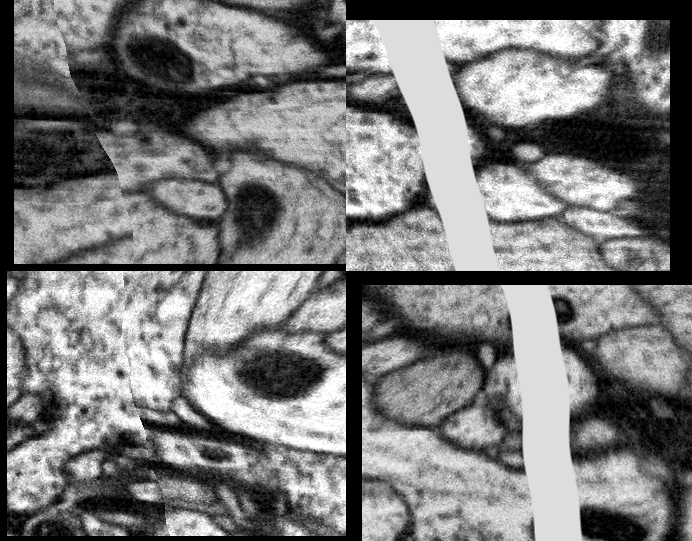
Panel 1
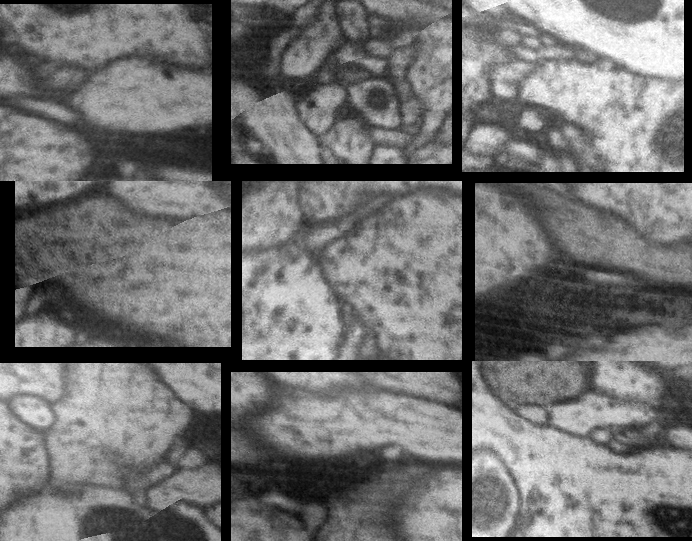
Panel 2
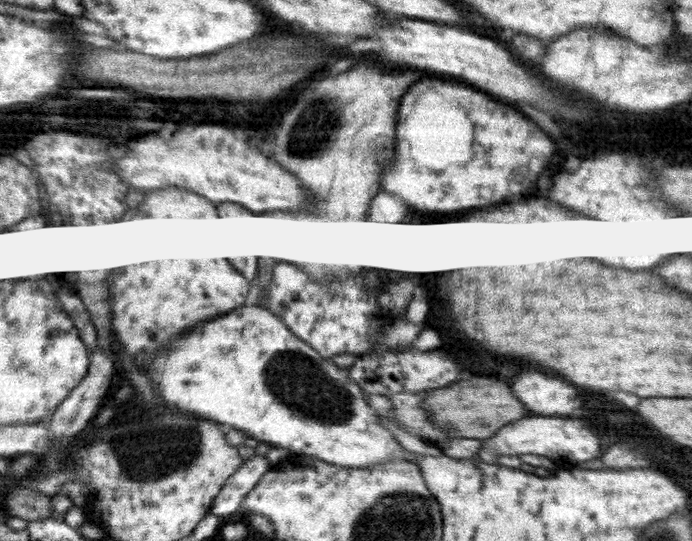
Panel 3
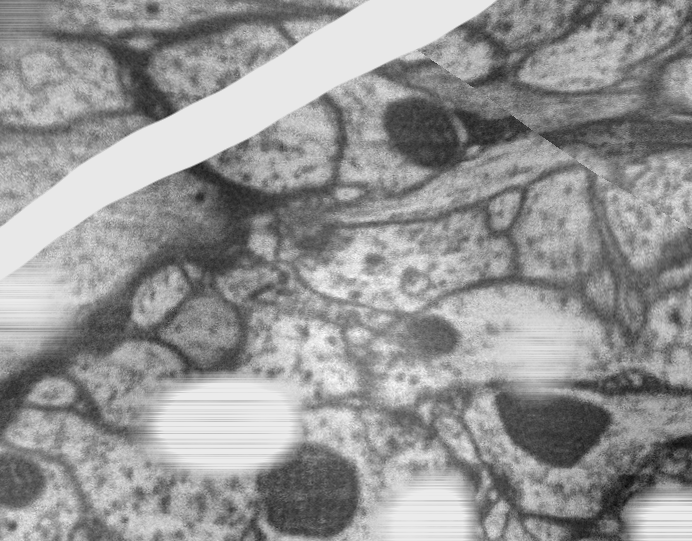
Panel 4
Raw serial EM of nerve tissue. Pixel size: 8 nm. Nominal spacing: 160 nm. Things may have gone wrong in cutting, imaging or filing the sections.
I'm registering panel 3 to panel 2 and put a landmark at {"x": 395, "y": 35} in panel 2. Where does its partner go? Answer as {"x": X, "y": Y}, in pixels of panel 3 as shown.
{"x": 132, "y": 458}

